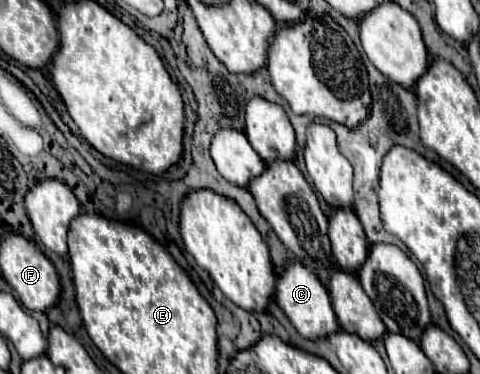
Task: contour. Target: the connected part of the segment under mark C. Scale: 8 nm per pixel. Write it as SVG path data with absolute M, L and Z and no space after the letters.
M301 262L285 264L285 268L281 270L281 274L277 276L277 282L275 282L275 300L303 338L315 340L315 338L329 336L335 330L339 330L339 322L337 322L337 316L331 308L327 288Z

